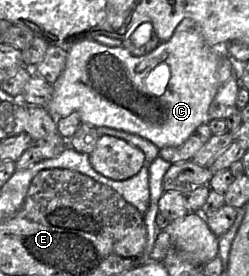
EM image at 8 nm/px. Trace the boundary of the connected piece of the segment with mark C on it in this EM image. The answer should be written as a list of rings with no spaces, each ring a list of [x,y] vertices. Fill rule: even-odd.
[[[184,19],[171,38],[161,42],[152,52],[135,56],[124,47],[108,47],[89,39],[80,39],[67,47],[65,68],[53,86],[53,97],[45,108],[55,118],[77,114],[81,122],[93,127],[105,126],[138,135],[159,149],[179,146],[204,123],[208,123],[208,110],[222,86],[219,72],[221,48],[212,48],[202,38],[197,24]]]

